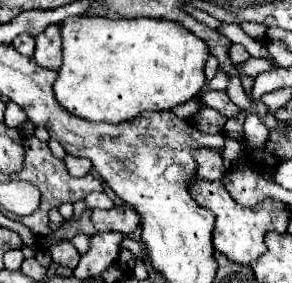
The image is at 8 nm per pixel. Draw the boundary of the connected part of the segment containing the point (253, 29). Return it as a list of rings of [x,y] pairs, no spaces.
[[[241,22],[241,28],[245,30],[247,36],[251,36],[253,40],[265,40],[265,26],[263,24],[253,24],[253,22]]]

